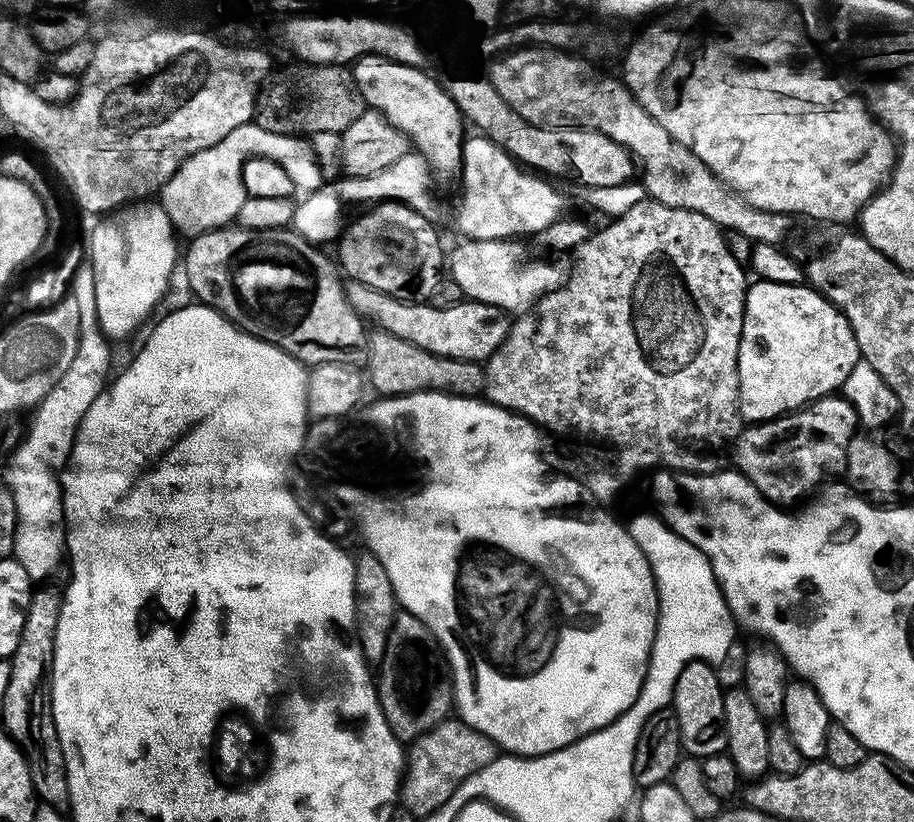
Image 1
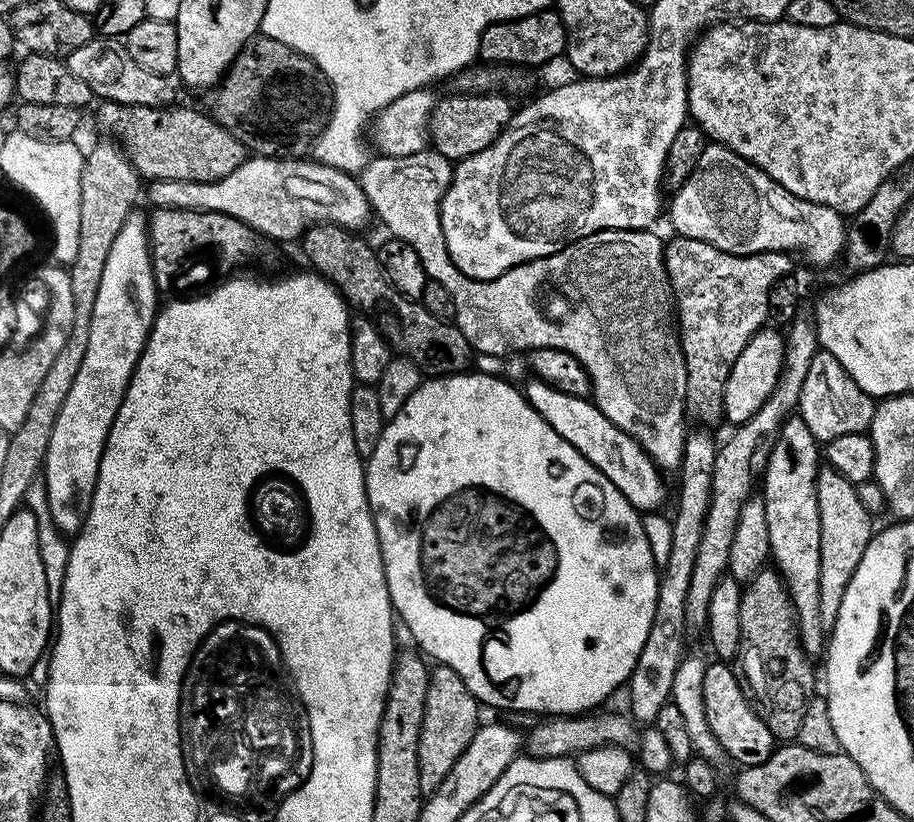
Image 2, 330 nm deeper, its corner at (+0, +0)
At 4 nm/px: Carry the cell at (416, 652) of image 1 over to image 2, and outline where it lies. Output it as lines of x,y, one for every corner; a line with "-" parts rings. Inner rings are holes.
436,666
431,669
426,690
426,714
422,722
422,734
418,740
418,782
420,791
430,794
442,786
442,780
458,758
470,746
470,738
479,730
482,705
466,686
466,682
452,668

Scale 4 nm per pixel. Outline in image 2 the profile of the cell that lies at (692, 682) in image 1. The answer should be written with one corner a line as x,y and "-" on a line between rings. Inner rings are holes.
724,662
709,663
704,670
702,680
702,700
706,702
706,720
710,722
710,730
714,730
714,738
722,746
727,759
737,760
737,765
749,768
766,762
778,747
774,734
770,734
770,726
762,722
756,713
753,701
746,695
745,685
741,677
731,672

